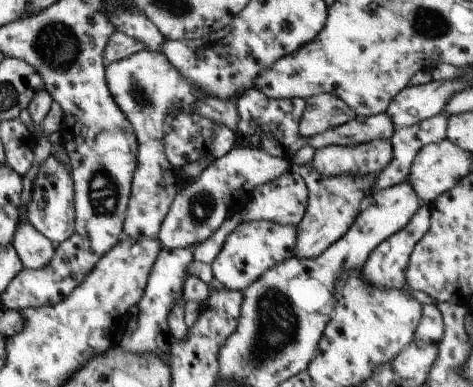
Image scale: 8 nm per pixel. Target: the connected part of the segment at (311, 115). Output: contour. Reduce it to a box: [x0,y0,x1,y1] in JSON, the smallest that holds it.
[298,93,356,138]

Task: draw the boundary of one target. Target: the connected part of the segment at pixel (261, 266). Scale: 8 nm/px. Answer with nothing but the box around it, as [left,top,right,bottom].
[210,220,298,290]

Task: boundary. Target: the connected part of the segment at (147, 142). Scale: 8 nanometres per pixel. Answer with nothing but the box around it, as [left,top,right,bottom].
[105,50,210,239]

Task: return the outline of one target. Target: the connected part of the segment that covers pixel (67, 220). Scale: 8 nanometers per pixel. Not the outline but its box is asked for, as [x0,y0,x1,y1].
[27,152,75,245]

